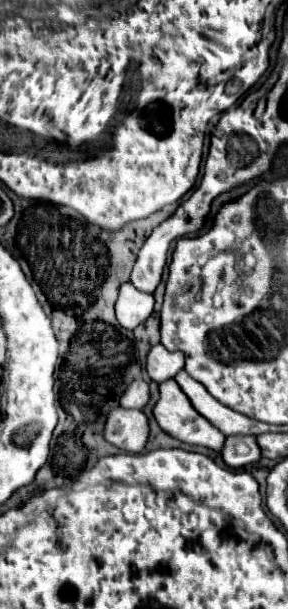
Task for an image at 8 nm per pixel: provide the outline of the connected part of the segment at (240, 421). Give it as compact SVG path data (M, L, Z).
M183 369L175 375L175 381L185 391L189 401L197 409L197 413L201 413L209 423L213 423L223 435L261 435L261 433L269 433L269 429L271 429L271 427L267 427L269 423L261 423L257 419L251 419L243 413L237 413L237 411L225 407L215 397L211 397L209 391L201 383L197 383L193 377L189 377Z

